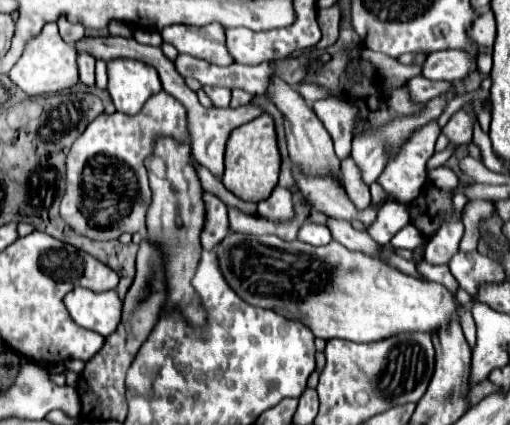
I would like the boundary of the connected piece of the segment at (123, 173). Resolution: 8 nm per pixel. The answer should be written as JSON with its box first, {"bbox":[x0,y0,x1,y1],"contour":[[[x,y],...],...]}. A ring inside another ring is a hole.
{"bbox":[61,90,189,240],"contour":[[[161,90],[159,94],[155,94],[155,96],[151,96],[151,100],[147,100],[147,104],[143,106],[143,112],[139,112],[139,116],[127,116],[127,114],[123,114],[123,112],[101,114],[99,118],[95,118],[95,122],[91,122],[91,124],[87,126],[87,130],[85,130],[83,136],[73,144],[73,148],[71,148],[71,152],[69,152],[69,156],[67,156],[67,190],[65,190],[65,196],[63,196],[63,202],[61,202],[61,216],[63,216],[63,220],[65,220],[77,234],[83,234],[83,236],[87,236],[87,238],[91,238],[91,240],[117,240],[123,232],[135,234],[135,232],[143,232],[143,230],[145,230],[145,212],[147,212],[147,208],[149,208],[149,204],[151,204],[151,188],[149,188],[147,170],[145,170],[145,166],[143,166],[143,160],[151,154],[151,150],[153,150],[153,140],[155,140],[159,134],[163,134],[163,136],[175,136],[177,140],[185,140],[185,138],[189,136],[189,132],[187,132],[187,114],[185,114],[185,108],[183,108],[173,96],[169,96],[169,94],[163,92],[163,90]]]}

